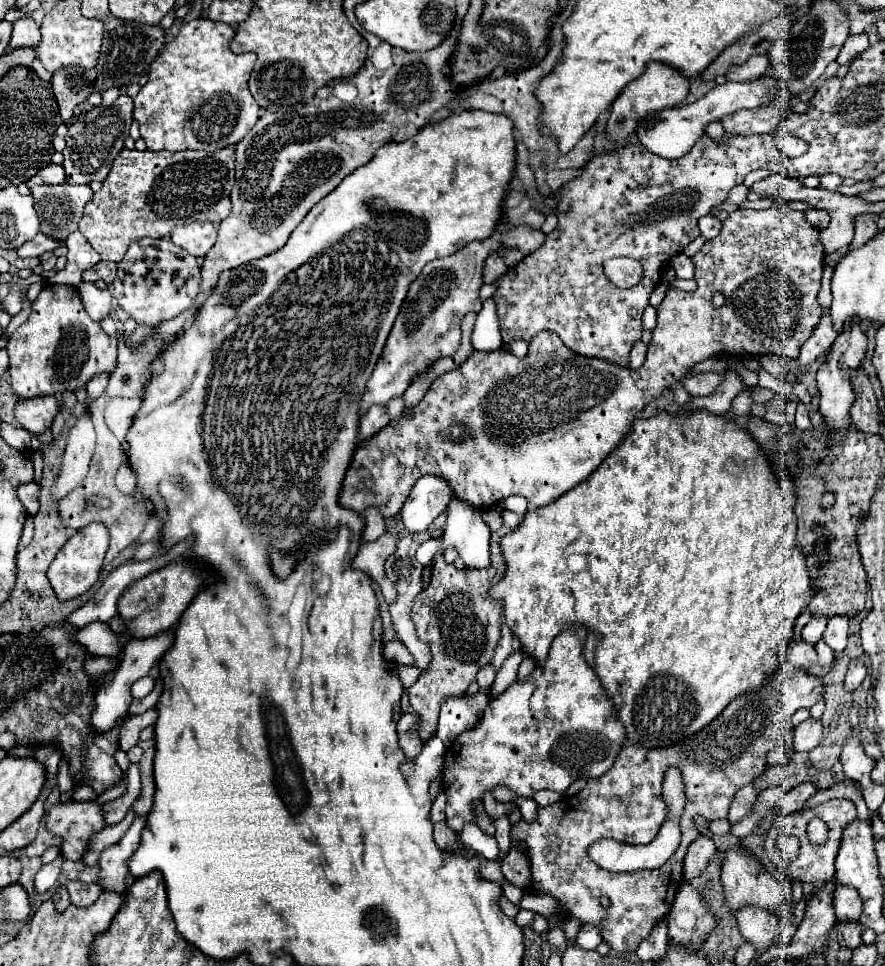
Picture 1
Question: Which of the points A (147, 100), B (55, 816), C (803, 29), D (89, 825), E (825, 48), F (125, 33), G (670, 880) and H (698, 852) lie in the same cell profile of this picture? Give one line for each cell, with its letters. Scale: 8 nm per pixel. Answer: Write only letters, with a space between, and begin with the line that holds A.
A
B D
C E
F
G
H

